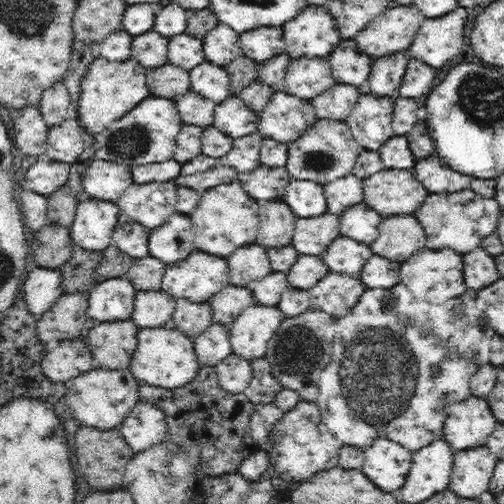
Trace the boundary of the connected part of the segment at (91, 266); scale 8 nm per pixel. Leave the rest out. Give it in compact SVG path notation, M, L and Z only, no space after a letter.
M73 245L72 256L60 267L65 292L84 292L92 288L92 272L101 260L101 251L86 250L79 245Z

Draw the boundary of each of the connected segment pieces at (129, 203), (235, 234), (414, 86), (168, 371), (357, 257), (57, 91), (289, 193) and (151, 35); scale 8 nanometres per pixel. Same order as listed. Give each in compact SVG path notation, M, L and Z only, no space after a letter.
M175 179L146 184L132 183L119 200L119 209L138 221L147 231L162 226L176 212Z
M237 178L227 185L218 185L206 190L200 195L196 208L188 215L195 232L198 232L194 246L216 257L228 258L236 248L252 244L258 234L258 201L251 198Z
M410 56L397 96L415 99L428 95L432 82L434 82L434 68Z
M144 328L138 332L138 348L134 352L130 370L140 382L152 386L172 389L184 386L198 374L198 362L194 352L194 342L182 331L166 328Z
M341 234L331 242L322 259L328 265L329 271L357 277L372 255L373 252L367 244Z
M58 82L49 90L46 90L42 94L39 103L45 124L49 128L60 126L66 120L66 116L68 116L68 106L70 106L70 103L71 97L62 82Z
M292 178L286 187L282 200L300 218L320 216L327 212L323 186L313 180Z
M154 29L133 37L131 56L146 69L163 66L167 63L169 37L162 36Z

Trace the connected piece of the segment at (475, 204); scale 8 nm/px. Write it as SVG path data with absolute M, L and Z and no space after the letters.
M468 187L453 193L429 193L414 215L425 230L427 249L452 249L465 255L480 247L482 239L496 231L501 212L495 197L484 198Z

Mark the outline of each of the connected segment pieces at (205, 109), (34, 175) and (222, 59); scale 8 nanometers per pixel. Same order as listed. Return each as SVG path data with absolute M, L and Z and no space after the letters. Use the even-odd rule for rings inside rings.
M192 89L175 102L183 124L211 126L216 104Z
M46 152L38 156L38 160L25 174L26 188L48 196L67 184L71 165L50 158Z
M219 22L210 32L206 33L203 51L209 63L225 67L242 54L239 34L233 28Z

